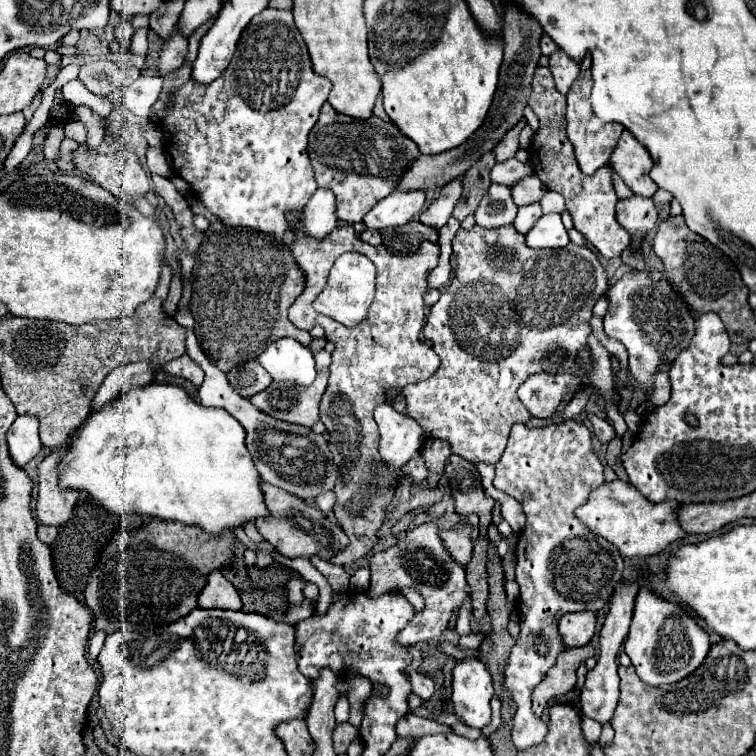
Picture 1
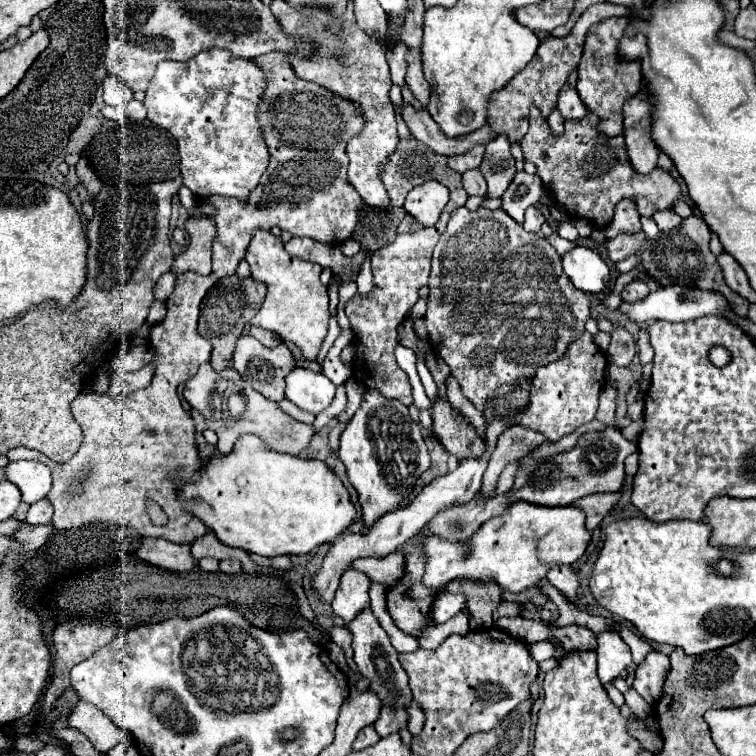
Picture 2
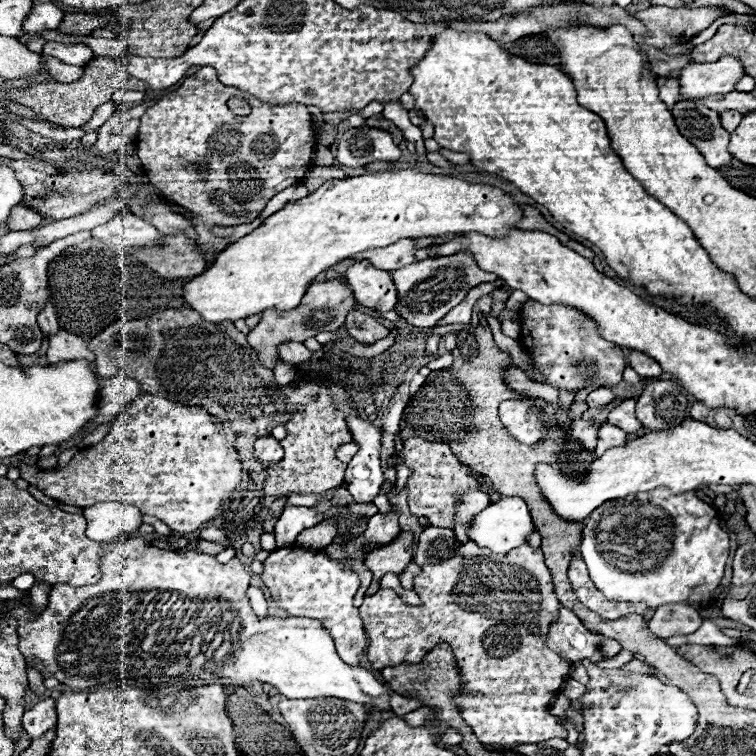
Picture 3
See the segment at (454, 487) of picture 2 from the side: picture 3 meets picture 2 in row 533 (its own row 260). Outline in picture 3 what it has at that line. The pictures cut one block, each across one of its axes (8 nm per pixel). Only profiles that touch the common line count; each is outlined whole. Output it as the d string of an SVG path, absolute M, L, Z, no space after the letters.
M402 240L402 242L394 242L392 246L386 246L386 248L376 248L376 250L360 252L360 254L352 256L352 260L370 260L376 268L382 268L382 270L398 270L398 268L404 268L408 264L418 262L414 258L414 252L416 250L418 248L416 248L414 242Z

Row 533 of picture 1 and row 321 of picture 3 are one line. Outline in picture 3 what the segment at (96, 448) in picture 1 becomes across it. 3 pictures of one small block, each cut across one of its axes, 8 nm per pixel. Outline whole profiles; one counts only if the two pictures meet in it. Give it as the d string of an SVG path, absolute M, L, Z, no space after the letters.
M394 170L394 172L372 172L372 174L362 174L362 176L350 176L350 178L340 178L340 180L330 180L330 182L324 182L318 190L314 190L312 194L308 194L306 198L300 198L296 202L288 202L282 210L274 212L272 216L268 216L264 220L262 226L258 226L256 230L252 230L250 234L242 236L240 240L228 244L212 262L212 266L208 270L204 270L202 274L194 276L190 282L186 282L182 286L182 298L184 298L184 304L196 312L200 312L200 316L206 320L206 322L212 322L212 324L220 324L224 320L230 320L230 322L236 322L240 318L248 318L248 316L254 316L254 314L260 314L264 310L292 310L294 306L300 304L302 296L306 294L306 288L314 282L314 278L324 272L326 268L346 260L346 258L352 258L354 254L358 252L364 252L364 250L374 250L374 248L384 248L384 246L390 246L392 242L398 242L402 238L432 238L432 236L444 236L444 234L468 234L468 232L478 232L478 234L486 234L490 238L504 238L508 236L510 230L518 228L516 224L522 220L522 208L520 204L514 202L514 198L506 192L502 192L500 188L496 186L490 186L490 184L470 184L466 180L460 180L460 178L452 178L452 176L442 176L442 174L424 174L424 172L418 172L418 170Z

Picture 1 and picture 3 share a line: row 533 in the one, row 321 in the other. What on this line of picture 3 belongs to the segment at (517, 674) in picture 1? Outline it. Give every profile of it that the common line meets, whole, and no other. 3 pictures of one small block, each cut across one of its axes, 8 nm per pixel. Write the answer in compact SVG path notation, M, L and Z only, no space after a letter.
M528 300L520 310L520 326L520 342L548 384L578 392L592 384L610 386L622 380L622 372L626 368L622 348L614 342L602 340L596 332L596 322L586 314L568 306L546 306L536 300Z

